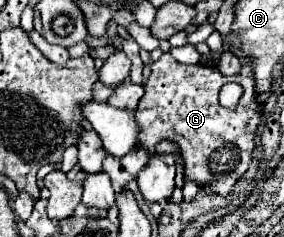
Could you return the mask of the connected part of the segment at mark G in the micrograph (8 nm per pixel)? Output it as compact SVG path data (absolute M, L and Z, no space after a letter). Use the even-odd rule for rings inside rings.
M163 54L151 64L145 94L135 110L135 116L141 126L137 146L153 154L157 142L173 140L179 144L185 158L187 178L195 180L199 186L211 184L215 192L227 194L251 164L255 130L261 124L261 106L255 102L255 82L251 76L227 78L217 70L217 66L185 66L171 54ZM227 82L239 82L243 86L243 96L237 108L231 110L219 104L219 90Z

